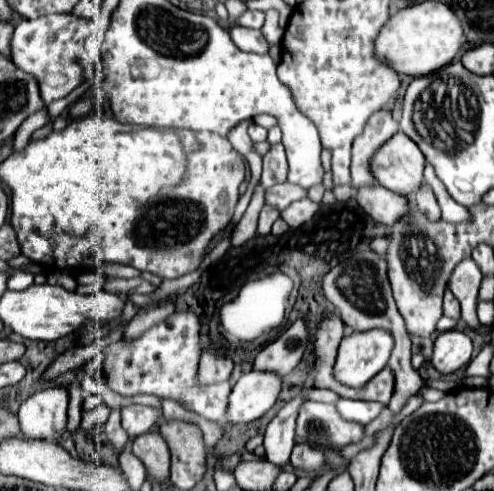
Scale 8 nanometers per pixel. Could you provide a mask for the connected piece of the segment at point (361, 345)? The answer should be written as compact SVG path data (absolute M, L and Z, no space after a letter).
M371 329L343 337L335 361L335 379L349 387L363 387L387 367L395 339L387 329Z

